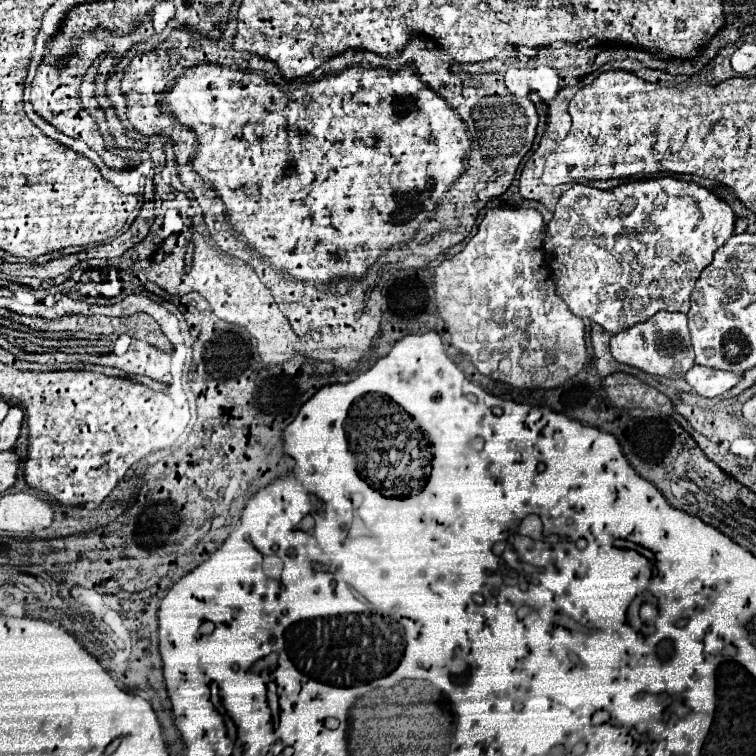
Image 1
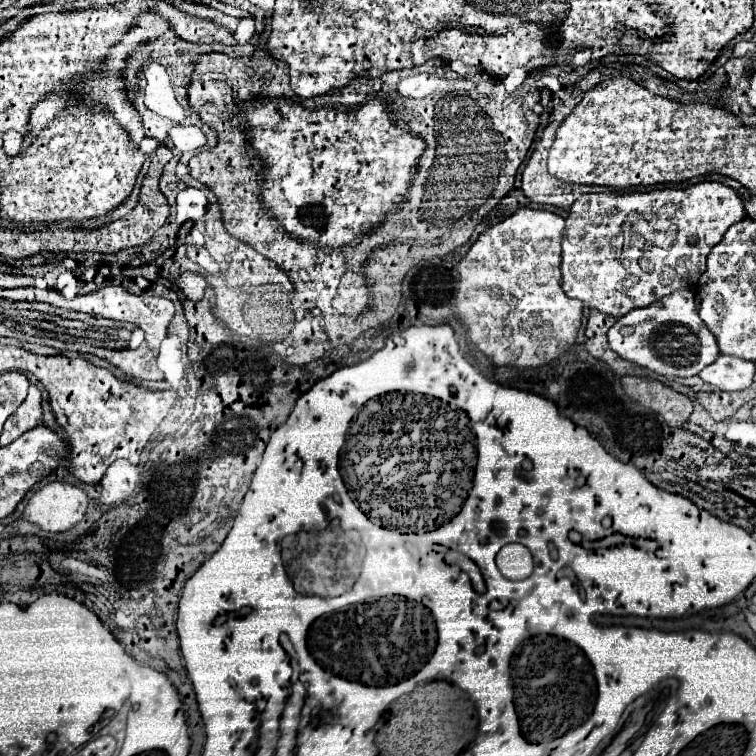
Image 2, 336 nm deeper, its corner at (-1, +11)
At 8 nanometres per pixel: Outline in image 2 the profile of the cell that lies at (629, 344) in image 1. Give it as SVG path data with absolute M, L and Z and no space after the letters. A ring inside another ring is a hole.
M681 289L649 307L633 309L625 317L619 317L609 329L609 347L623 359L647 367L659 375L691 377L699 375L703 367L717 359L719 349L713 333L697 315L699 299L691 289Z

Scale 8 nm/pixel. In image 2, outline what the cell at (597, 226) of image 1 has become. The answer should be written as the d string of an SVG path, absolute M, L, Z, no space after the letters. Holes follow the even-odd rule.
M701 181L689 189L655 189L633 193L595 193L577 199L565 219L563 237L563 291L603 315L623 317L633 309L647 307L679 289L693 289L705 271L705 261L725 231L745 219L745 209L737 193L715 181Z

